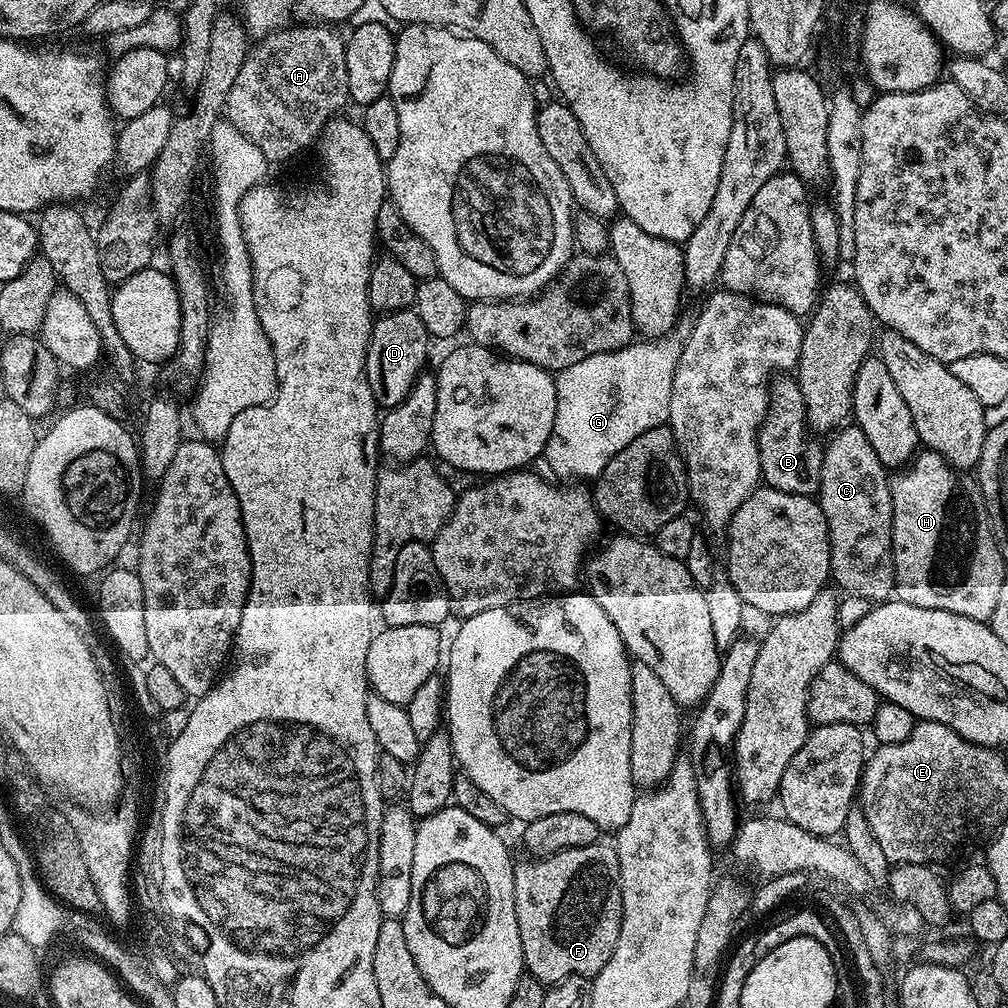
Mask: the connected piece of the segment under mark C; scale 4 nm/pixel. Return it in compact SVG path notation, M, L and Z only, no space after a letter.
M855 424L841 427L830 439L830 444L824 448L818 503L830 534L831 579L845 593L866 597L876 604L884 603L893 595L896 579L893 570L893 498L890 476L860 427Z

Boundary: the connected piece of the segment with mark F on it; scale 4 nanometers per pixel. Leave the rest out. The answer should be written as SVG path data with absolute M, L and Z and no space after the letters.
M611 843L567 848L549 856L527 858L515 865L514 914L518 918L518 934L522 938L524 966L527 975L545 986L560 984L571 976L595 978L610 962L622 926L622 894L618 854Z

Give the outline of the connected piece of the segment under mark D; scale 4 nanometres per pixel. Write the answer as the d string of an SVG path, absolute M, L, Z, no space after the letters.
M414 310L386 312L373 323L364 373L368 375L377 405L394 408L406 394L410 394L414 382L427 365L424 363L428 360L428 343L430 337L426 326L422 326L422 318L418 318Z

